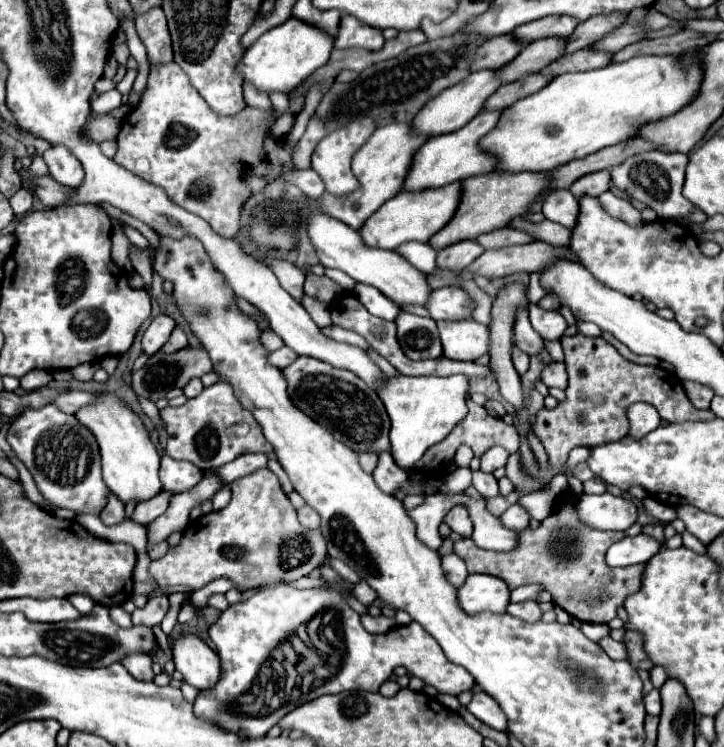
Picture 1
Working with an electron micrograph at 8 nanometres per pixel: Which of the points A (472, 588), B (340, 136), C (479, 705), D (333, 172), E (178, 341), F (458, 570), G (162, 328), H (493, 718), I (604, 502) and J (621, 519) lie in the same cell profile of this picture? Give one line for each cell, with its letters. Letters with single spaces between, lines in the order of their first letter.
A
B D
C H
E
F
G
I J

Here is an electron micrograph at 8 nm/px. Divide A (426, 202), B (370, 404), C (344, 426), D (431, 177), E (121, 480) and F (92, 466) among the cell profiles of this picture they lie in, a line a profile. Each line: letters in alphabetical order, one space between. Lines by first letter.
A
B C
D
E
F

